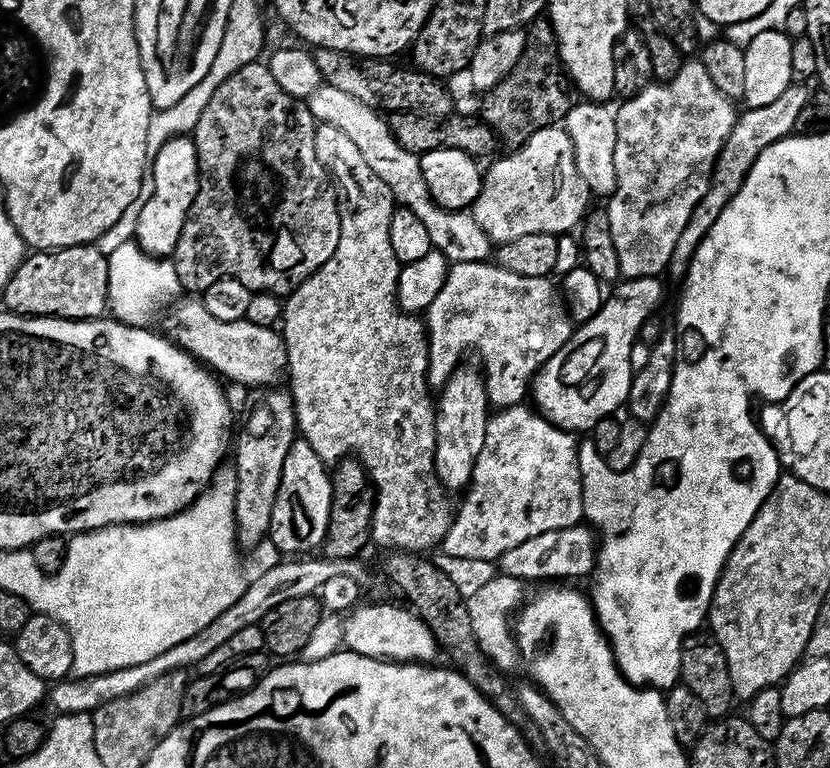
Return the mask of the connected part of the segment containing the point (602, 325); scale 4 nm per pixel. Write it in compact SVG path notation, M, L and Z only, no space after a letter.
M652 280L627 281L623 286L616 298L616 324L608 324L607 311L599 312L594 321L596 340L592 336L580 340L579 335L573 334L570 342L546 362L530 389L531 399L536 399L535 411L564 432L591 433L600 422L615 417L616 411L627 405L636 373L635 363L632 364L636 340L652 311L663 302L664 288Z

